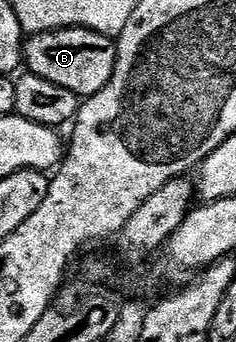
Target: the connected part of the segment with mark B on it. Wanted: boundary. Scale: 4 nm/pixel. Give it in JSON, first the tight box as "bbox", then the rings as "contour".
{"bbox":[23,28,117,98],"contour":[[[62,28],[56,32],[34,33],[24,43],[23,58],[30,75],[65,86],[65,90],[73,90],[75,96],[86,98],[105,90],[113,78],[117,50],[115,40],[105,34],[88,28]]]}

